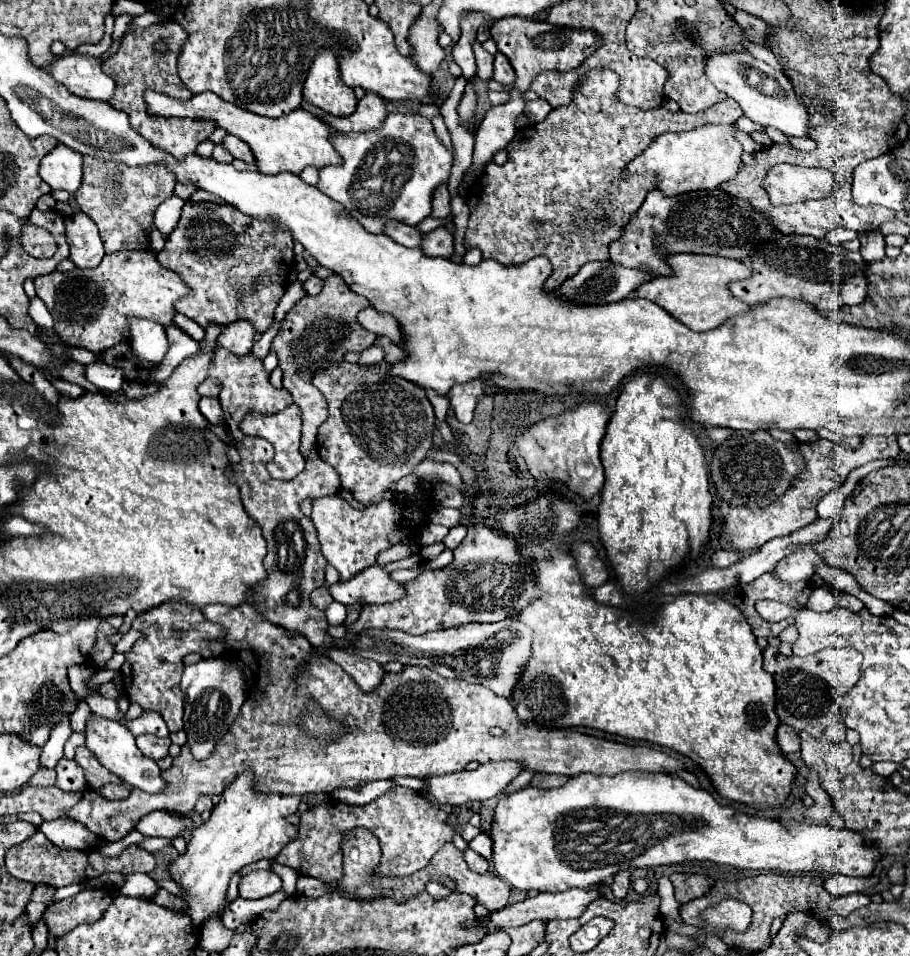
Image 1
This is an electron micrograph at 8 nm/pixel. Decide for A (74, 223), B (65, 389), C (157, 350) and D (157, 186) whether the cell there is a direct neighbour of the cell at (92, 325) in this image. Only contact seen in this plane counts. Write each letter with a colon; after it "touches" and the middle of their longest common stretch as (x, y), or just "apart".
A: touches (92, 267)
B: apart
C: touches (142, 318)
D: touches (127, 249)

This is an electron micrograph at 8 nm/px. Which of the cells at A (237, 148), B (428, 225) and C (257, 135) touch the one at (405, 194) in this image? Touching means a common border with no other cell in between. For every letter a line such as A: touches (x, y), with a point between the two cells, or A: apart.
A: apart
B: touches (422, 219)
C: touches (335, 151)

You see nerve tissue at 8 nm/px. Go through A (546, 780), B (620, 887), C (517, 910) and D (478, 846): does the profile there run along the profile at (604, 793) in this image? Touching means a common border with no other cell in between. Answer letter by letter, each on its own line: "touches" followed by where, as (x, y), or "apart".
A: touches (548, 788)
B: touches (617, 872)
C: touches (569, 889)
D: touches (492, 846)

